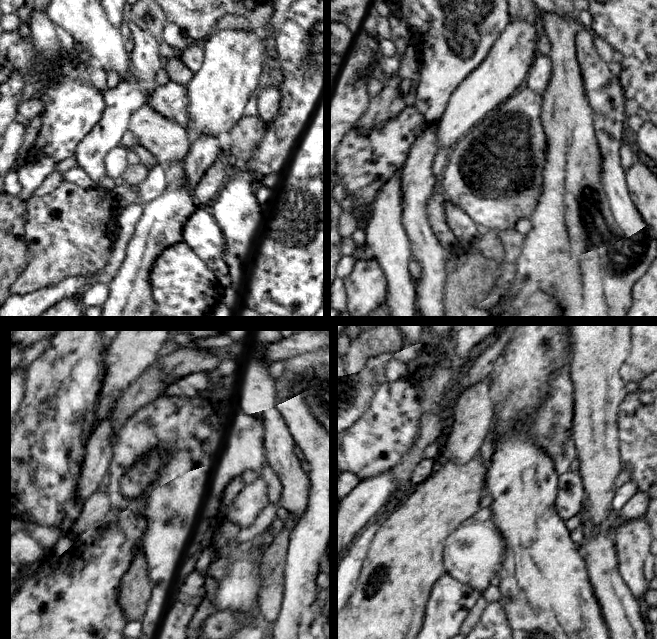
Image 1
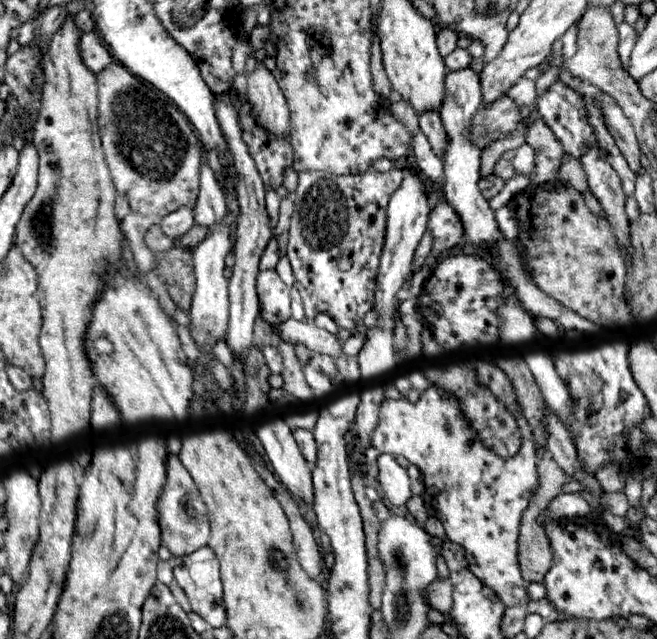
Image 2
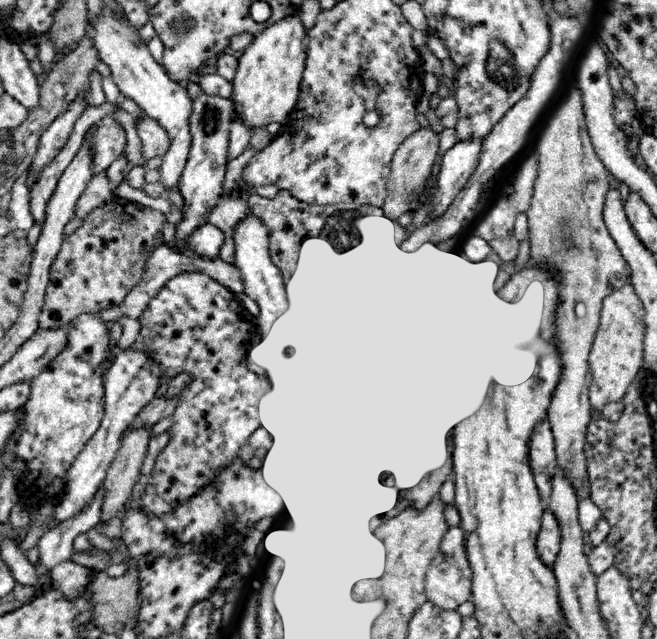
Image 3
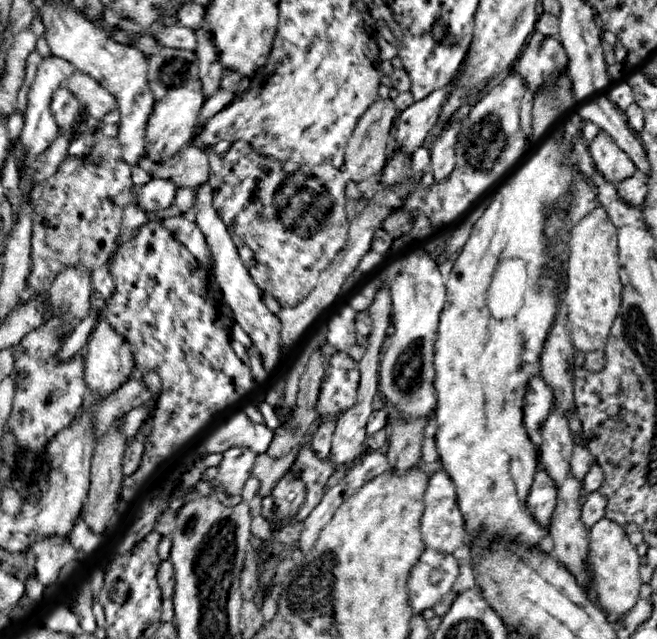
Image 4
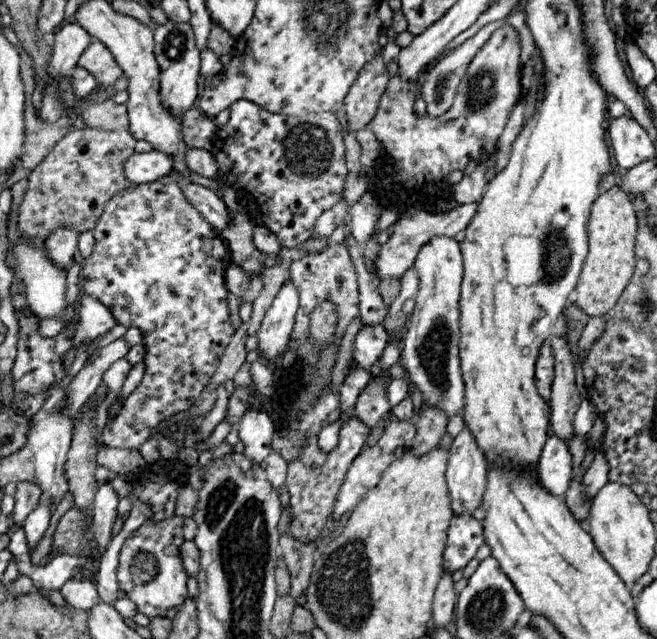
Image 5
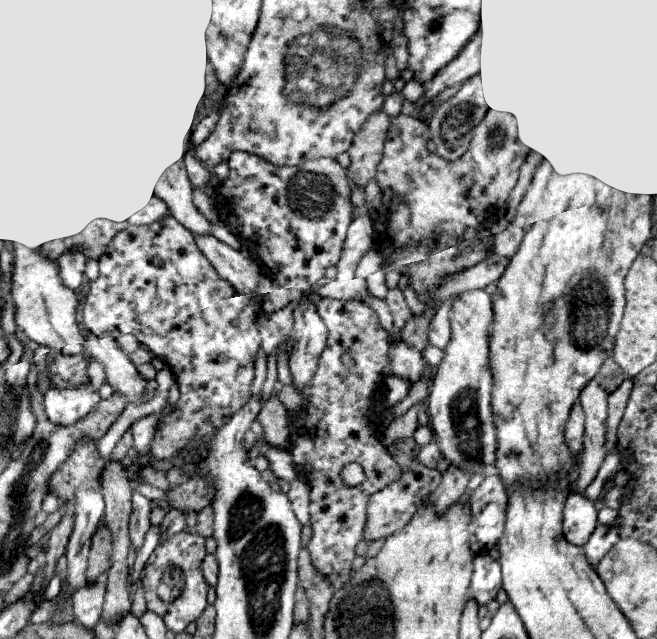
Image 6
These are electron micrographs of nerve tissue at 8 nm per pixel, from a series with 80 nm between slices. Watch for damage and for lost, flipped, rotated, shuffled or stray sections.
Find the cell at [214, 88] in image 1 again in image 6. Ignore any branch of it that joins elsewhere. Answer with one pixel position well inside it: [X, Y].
[233, 10]

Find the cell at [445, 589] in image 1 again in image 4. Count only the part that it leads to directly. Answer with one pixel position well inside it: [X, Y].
[436, 572]

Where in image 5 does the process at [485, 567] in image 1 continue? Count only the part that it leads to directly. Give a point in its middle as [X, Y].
[466, 475]

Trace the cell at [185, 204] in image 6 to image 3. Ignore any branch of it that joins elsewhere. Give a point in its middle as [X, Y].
[138, 76]

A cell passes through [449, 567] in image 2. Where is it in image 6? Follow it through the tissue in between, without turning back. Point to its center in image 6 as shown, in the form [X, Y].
[173, 581]

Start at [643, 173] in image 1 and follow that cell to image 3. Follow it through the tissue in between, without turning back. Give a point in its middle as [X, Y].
[650, 231]

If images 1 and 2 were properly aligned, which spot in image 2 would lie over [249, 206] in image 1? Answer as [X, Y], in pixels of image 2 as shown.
[398, 192]

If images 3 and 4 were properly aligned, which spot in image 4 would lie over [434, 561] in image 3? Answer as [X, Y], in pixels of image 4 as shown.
[424, 512]

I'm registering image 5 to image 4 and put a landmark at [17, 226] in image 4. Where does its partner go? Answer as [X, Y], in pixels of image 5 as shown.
[6, 204]

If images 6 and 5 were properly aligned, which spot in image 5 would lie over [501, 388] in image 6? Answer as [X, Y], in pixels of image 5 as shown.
[471, 336]

